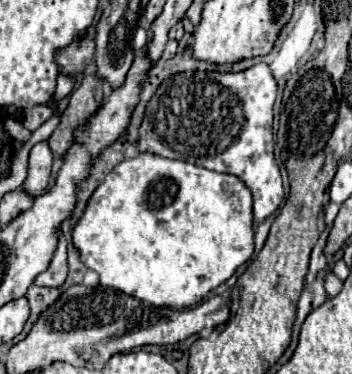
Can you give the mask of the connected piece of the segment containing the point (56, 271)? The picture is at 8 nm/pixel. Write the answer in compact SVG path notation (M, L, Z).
M60 232L58 250L50 262L50 266L36 278L36 286L48 286L48 288L60 288L66 282L68 276L68 262L66 262L66 248L64 248L64 236Z

